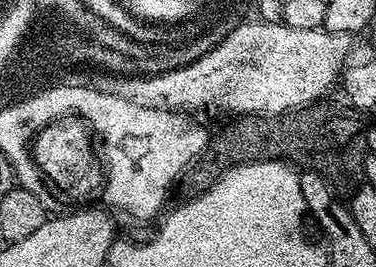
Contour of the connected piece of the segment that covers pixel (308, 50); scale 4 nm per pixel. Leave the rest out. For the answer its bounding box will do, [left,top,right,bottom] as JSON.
[120,21,350,117]

